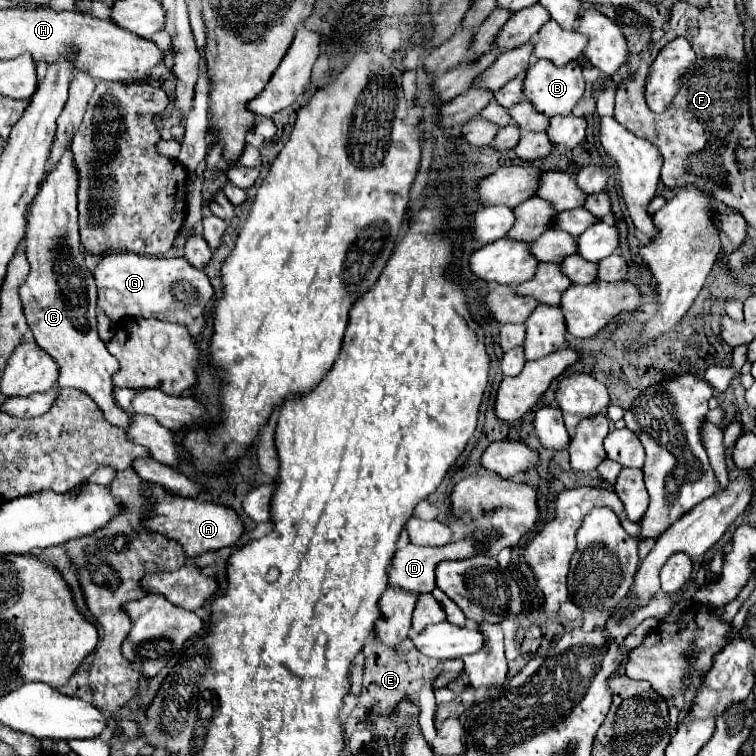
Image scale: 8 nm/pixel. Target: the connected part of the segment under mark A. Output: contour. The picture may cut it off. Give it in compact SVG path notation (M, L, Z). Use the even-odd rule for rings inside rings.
M155 484L149 486L149 494L155 500L155 510L143 520L145 528L181 542L187 558L197 558L199 554L233 546L245 534L241 516L229 506L223 506L217 502L201 502L195 498L175 496Z

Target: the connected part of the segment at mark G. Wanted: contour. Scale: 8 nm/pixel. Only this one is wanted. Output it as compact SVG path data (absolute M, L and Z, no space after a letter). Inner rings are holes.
M109 254L95 268L95 282L99 290L99 306L111 318L111 322L121 320L123 314L135 318L157 318L163 322L183 324L189 328L191 336L199 336L205 326L205 312L209 302L215 298L215 290L203 270L191 266L185 258L155 258L139 254ZM179 282L189 282L193 294L187 300L177 300L173 286Z

